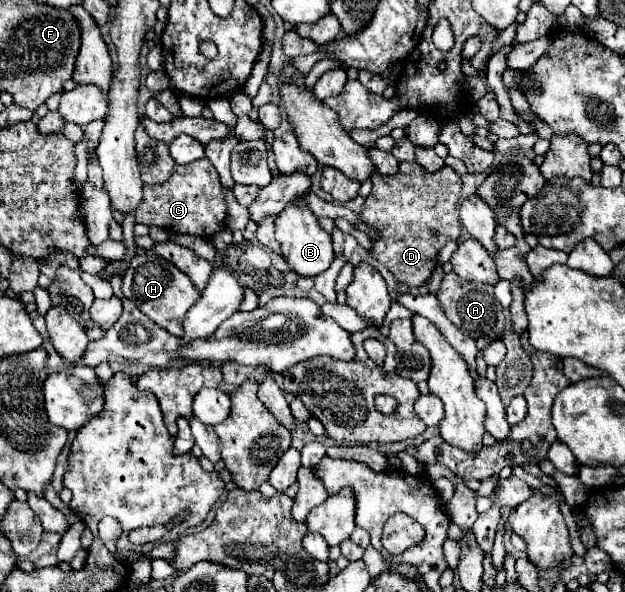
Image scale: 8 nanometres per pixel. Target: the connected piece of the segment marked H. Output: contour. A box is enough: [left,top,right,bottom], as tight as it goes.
[123,253,201,337]

